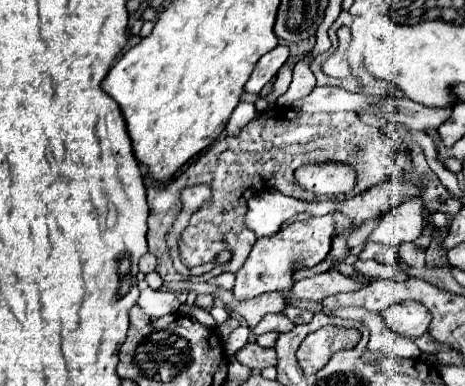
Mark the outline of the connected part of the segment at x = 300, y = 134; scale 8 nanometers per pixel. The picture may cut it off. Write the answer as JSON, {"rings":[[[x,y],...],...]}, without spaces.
{"rings":[[[274,106],[268,112],[258,114],[254,120],[246,124],[240,136],[234,138],[220,138],[208,150],[204,150],[198,158],[190,162],[186,170],[182,170],[176,178],[166,182],[164,188],[152,186],[148,190],[162,190],[158,196],[148,194],[150,216],[148,216],[148,252],[158,258],[156,272],[162,276],[164,282],[178,282],[190,276],[180,276],[174,272],[168,248],[166,248],[166,232],[170,230],[172,222],[180,214],[180,190],[168,188],[186,188],[194,184],[208,184],[212,188],[212,200],[206,202],[198,212],[192,214],[188,228],[178,238],[180,260],[186,266],[198,266],[212,262],[214,256],[222,250],[230,250],[234,256],[224,266],[218,266],[210,272],[200,276],[193,276],[190,280],[207,282],[212,277],[224,271],[236,272],[244,260],[248,258],[257,237],[246,228],[244,216],[248,210],[247,202],[252,194],[260,190],[280,190],[282,194],[300,198],[300,200],[314,200],[316,196],[304,192],[296,180],[294,172],[302,164],[322,164],[322,162],[348,162],[354,164],[356,170],[356,186],[348,196],[362,194],[364,190],[384,182],[394,174],[404,174],[412,168],[410,150],[402,140],[388,138],[382,130],[362,124],[362,120],[354,112],[298,114],[290,108]]]}

